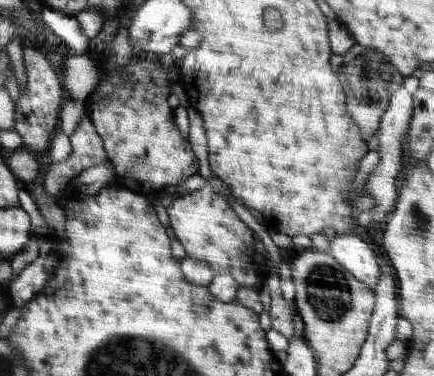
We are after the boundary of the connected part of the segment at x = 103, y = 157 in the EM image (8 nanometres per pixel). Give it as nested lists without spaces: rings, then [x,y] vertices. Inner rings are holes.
[[[85,116],[74,134],[69,137],[72,153],[61,162],[53,162],[42,184],[54,197],[65,194],[70,184],[84,169],[109,163],[102,138],[98,136],[94,125]]]

